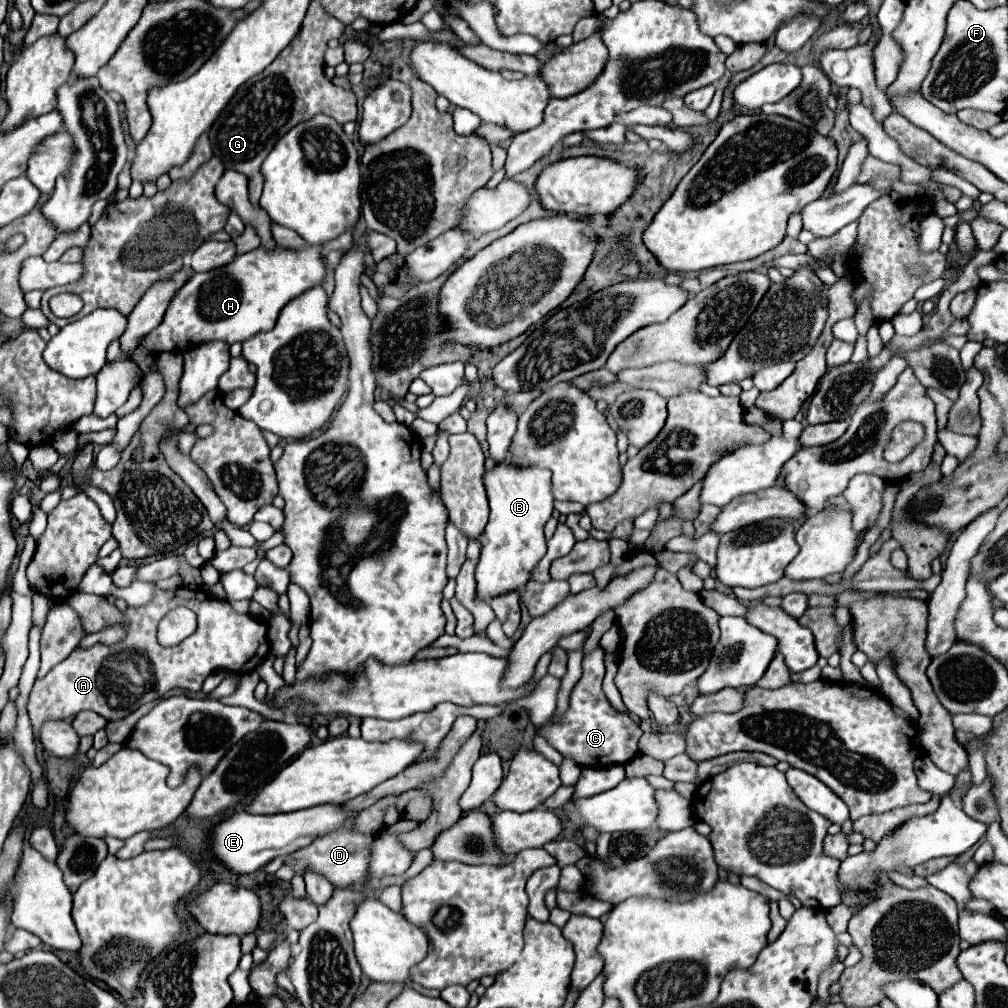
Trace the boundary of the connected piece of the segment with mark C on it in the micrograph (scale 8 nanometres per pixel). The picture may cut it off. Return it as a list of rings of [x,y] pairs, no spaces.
[[[597,646],[583,658],[583,676],[571,692],[569,710],[563,714],[561,726],[559,722],[551,720],[545,728],[539,730],[553,744],[555,750],[559,750],[563,756],[571,756],[579,766],[607,768],[613,764],[625,764],[639,754],[637,740],[641,736],[641,728],[629,716],[613,712],[601,690],[603,676],[605,676],[603,648]]]

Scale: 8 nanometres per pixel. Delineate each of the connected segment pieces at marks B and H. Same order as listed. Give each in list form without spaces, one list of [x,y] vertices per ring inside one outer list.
[[[499,462],[485,470],[483,484],[489,498],[489,522],[485,526],[485,544],[475,570],[477,590],[483,600],[499,596],[523,586],[531,576],[533,566],[545,556],[543,526],[553,512],[551,472],[543,466],[517,468],[509,462]]]
[[[307,246],[301,252],[289,252],[289,250],[273,250],[265,252],[263,248],[257,248],[253,252],[241,254],[235,258],[233,264],[215,268],[203,274],[193,274],[187,284],[175,294],[173,302],[169,304],[165,318],[161,326],[157,326],[153,332],[141,338],[139,346],[143,346],[147,352],[161,354],[161,352],[185,352],[191,346],[197,346],[201,342],[209,340],[225,340],[227,344],[245,342],[253,338],[259,332],[269,332],[275,326],[275,320],[279,316],[279,310],[301,292],[309,290],[311,286],[321,284],[325,276],[323,260],[321,260],[321,246]]]

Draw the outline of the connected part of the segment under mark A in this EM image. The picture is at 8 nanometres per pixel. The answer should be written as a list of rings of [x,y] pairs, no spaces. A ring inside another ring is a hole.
[[[185,586],[175,590],[155,588],[149,604],[139,608],[127,606],[125,612],[101,596],[75,592],[69,598],[69,606],[79,614],[85,634],[95,634],[107,626],[123,626],[127,634],[121,642],[111,646],[99,642],[89,650],[71,652],[67,660],[35,682],[27,708],[33,724],[33,742],[39,752],[43,750],[39,730],[45,720],[63,720],[81,710],[93,710],[107,720],[121,720],[171,688],[179,686],[199,692],[203,680],[215,670],[235,668],[227,672],[251,672],[269,652],[267,624],[263,620],[251,614],[237,614],[229,602],[213,600],[203,590],[189,590]],[[175,606],[185,606],[197,614],[197,630],[181,644],[165,648],[157,642],[157,624]]]

